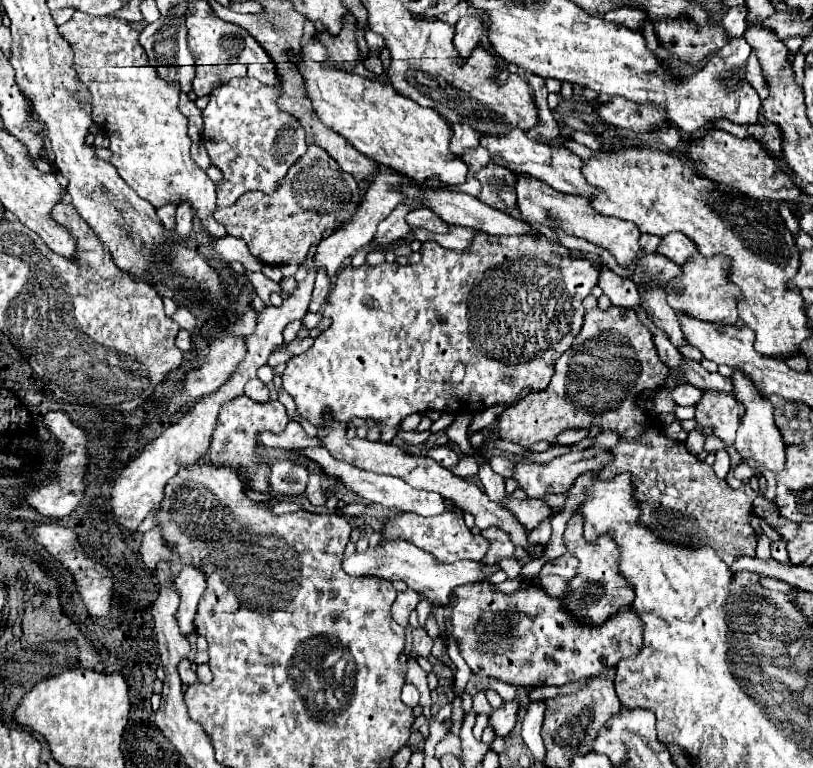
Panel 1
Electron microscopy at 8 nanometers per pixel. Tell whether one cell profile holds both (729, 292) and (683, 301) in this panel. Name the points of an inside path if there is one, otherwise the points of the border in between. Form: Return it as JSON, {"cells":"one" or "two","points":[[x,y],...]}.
{"cells":"one","points":[[713,300]]}

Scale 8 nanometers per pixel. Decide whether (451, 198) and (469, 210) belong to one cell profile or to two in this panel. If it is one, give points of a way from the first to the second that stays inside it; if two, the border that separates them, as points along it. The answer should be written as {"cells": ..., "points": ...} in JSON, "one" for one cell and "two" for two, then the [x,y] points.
{"cells":"one","points":[[461,204]]}

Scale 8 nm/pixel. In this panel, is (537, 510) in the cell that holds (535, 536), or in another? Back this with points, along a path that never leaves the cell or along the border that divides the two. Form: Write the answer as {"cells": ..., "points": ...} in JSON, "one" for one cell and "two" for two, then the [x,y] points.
{"cells":"two","points":[[529,532],[531,532],[535,527],[538,527],[538,524],[541,524],[541,521],[543,521],[543,519],[552,516]]}

